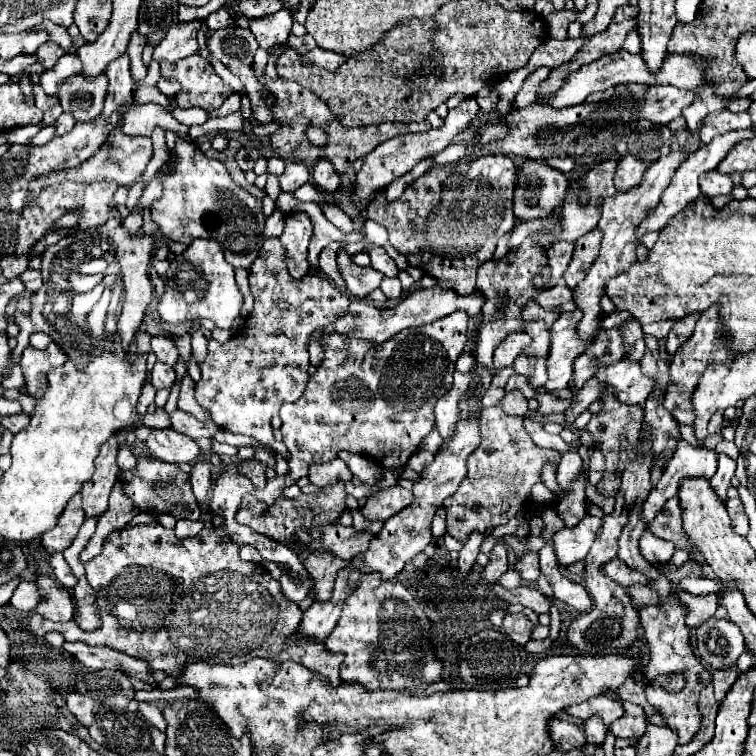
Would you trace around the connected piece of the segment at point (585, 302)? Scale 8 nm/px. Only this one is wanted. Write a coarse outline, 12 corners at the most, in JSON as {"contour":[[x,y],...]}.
{"contour":[[677,136],[641,186],[603,198],[601,250],[573,292],[589,342],[605,280],[637,262],[635,226],[685,160]]}

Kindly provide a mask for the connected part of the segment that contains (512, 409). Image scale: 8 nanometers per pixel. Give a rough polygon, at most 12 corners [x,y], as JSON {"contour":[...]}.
{"contour":[[519,390],[503,398],[507,414],[525,416],[527,398]]}

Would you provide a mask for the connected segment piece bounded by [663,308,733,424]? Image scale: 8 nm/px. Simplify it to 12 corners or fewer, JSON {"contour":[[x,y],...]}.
{"contour":[[717,308],[701,314],[671,360],[663,404],[693,424],[691,394],[701,372],[733,358],[717,336]]}

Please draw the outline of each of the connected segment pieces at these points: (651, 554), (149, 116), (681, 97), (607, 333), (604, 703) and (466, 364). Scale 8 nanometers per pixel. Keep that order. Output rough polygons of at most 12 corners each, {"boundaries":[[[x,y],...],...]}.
{"boundaries":[[[645,532],[639,542],[649,564],[667,562],[675,544]],[[159,104],[133,106],[125,120],[125,134],[149,136],[155,126],[187,134]],[[647,86],[641,116],[669,124],[695,94],[675,86]],[[617,328],[601,330],[573,364],[577,394],[601,366],[625,356]],[[607,696],[575,704],[569,716],[599,716],[609,726],[623,708]],[[465,350],[459,356],[455,368],[469,372],[475,364],[473,350]]]}

